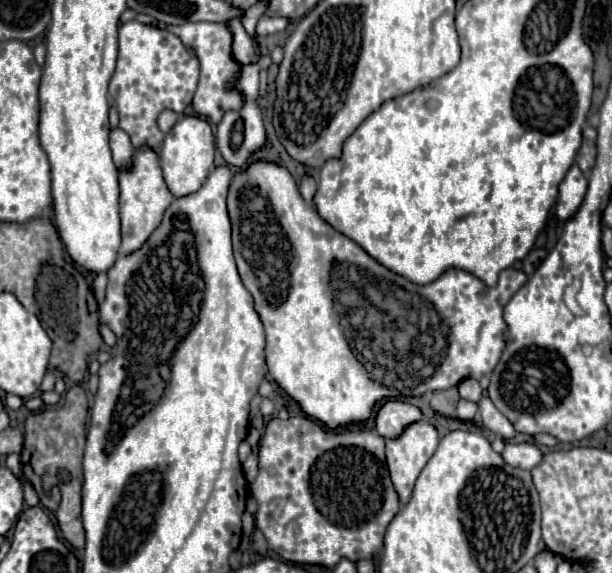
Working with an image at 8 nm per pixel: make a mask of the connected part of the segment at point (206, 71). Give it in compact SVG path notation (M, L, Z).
M184 23L184 25L168 25L168 31L178 35L182 43L200 59L200 81L196 95L192 99L194 113L210 119L210 123L218 123L228 109L238 109L242 105L242 95L238 91L228 91L226 83L232 83L240 71L240 65L232 59L232 33L226 23Z

